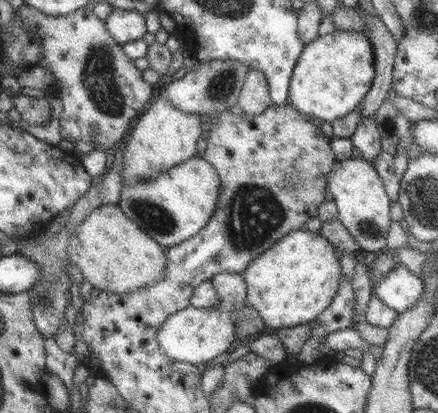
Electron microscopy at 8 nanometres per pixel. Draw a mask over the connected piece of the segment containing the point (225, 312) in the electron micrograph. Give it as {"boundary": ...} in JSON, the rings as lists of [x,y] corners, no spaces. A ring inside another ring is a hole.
{"boundary":[[[224,272],[210,279],[216,292],[217,302],[213,308],[193,308],[189,303],[184,309],[168,316],[157,330],[157,344],[164,356],[202,367],[222,353],[229,353],[234,341],[233,313],[242,307],[246,299],[246,282],[241,272]]]}

